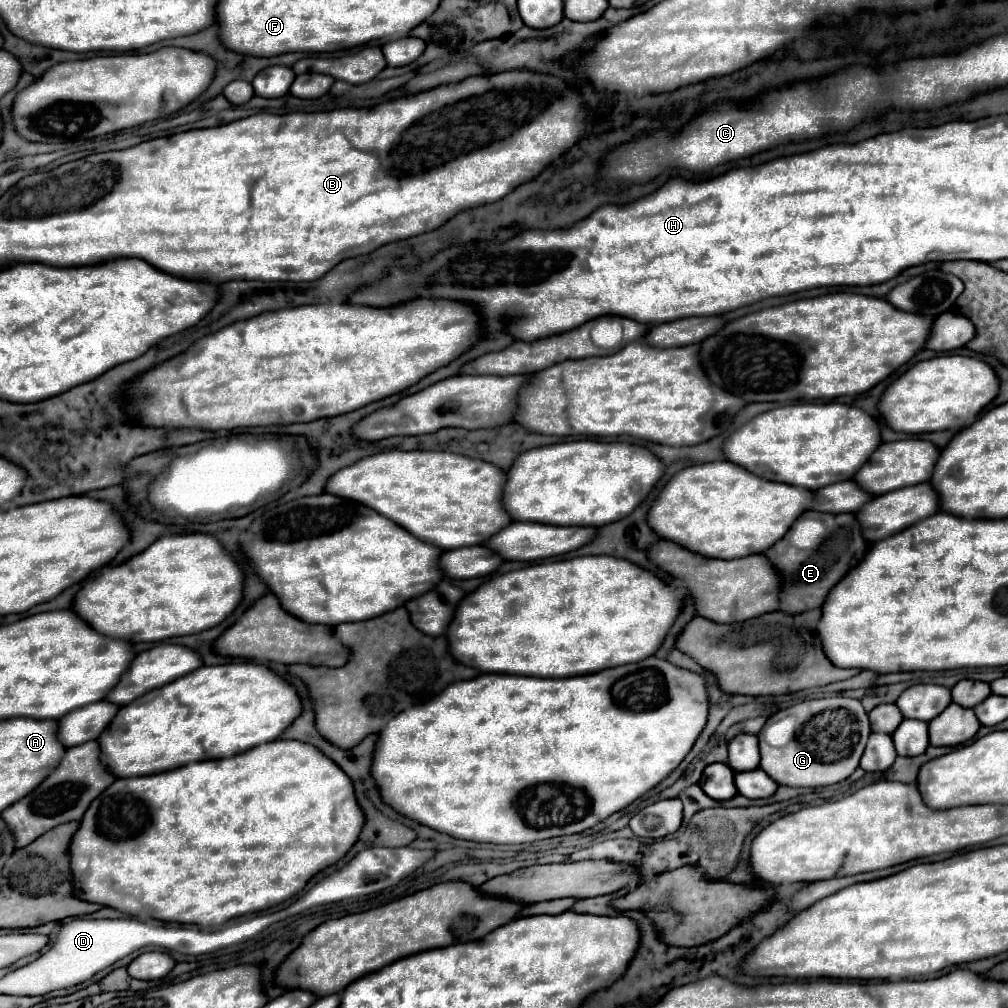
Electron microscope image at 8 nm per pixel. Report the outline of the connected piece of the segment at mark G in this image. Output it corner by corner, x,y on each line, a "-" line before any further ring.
810,699
780,713
796,717
794,739
786,747
770,747
760,735
760,769
766,771
766,775
770,775
778,785
824,787
840,783
854,773
864,753
868,735
872,733
868,715
858,699

